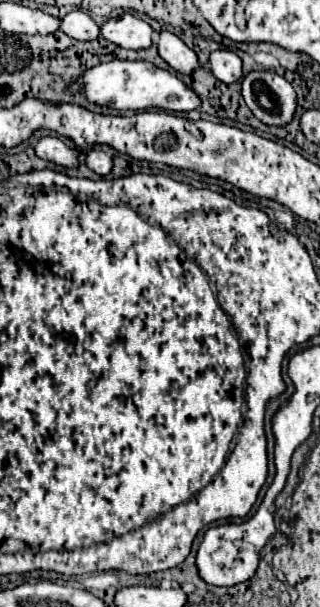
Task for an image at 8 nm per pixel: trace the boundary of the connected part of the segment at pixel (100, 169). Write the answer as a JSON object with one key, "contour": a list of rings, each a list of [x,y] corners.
{"contour":[[[92,149],[86,155],[86,165],[98,175],[108,175],[112,171],[112,157],[100,149]]]}

